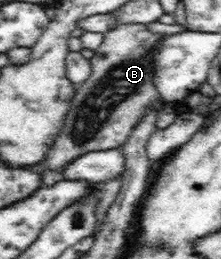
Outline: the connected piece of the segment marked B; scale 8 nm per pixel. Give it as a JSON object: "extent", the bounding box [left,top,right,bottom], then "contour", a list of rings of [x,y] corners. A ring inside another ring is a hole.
{"extent":[32,23,171,173],"contour":[[[124,23],[104,34],[104,41],[93,51],[94,55],[89,59],[90,73],[77,85],[60,133],[54,137],[53,143],[46,151],[45,159],[40,164],[32,166],[36,172],[42,173],[42,169],[60,171],[63,165],[88,152],[121,149],[134,133],[134,129],[137,129],[150,113],[158,113],[167,103],[165,95],[156,85],[156,61],[153,54],[165,43],[166,38],[171,36],[170,33],[152,31],[148,24]]]}

